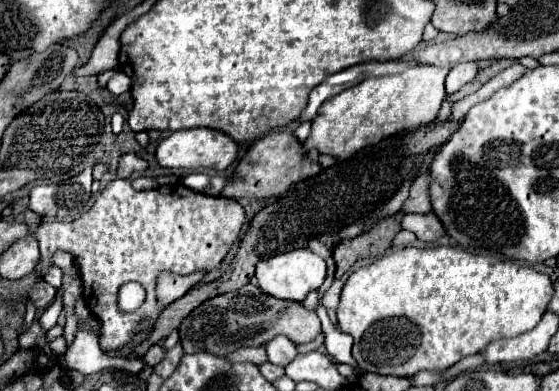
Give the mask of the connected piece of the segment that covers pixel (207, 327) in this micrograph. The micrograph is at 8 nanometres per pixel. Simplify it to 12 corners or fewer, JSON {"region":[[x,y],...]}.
{"region":[[255,283],[217,295],[181,323],[185,353],[225,357],[277,335],[309,343],[315,311]]}

